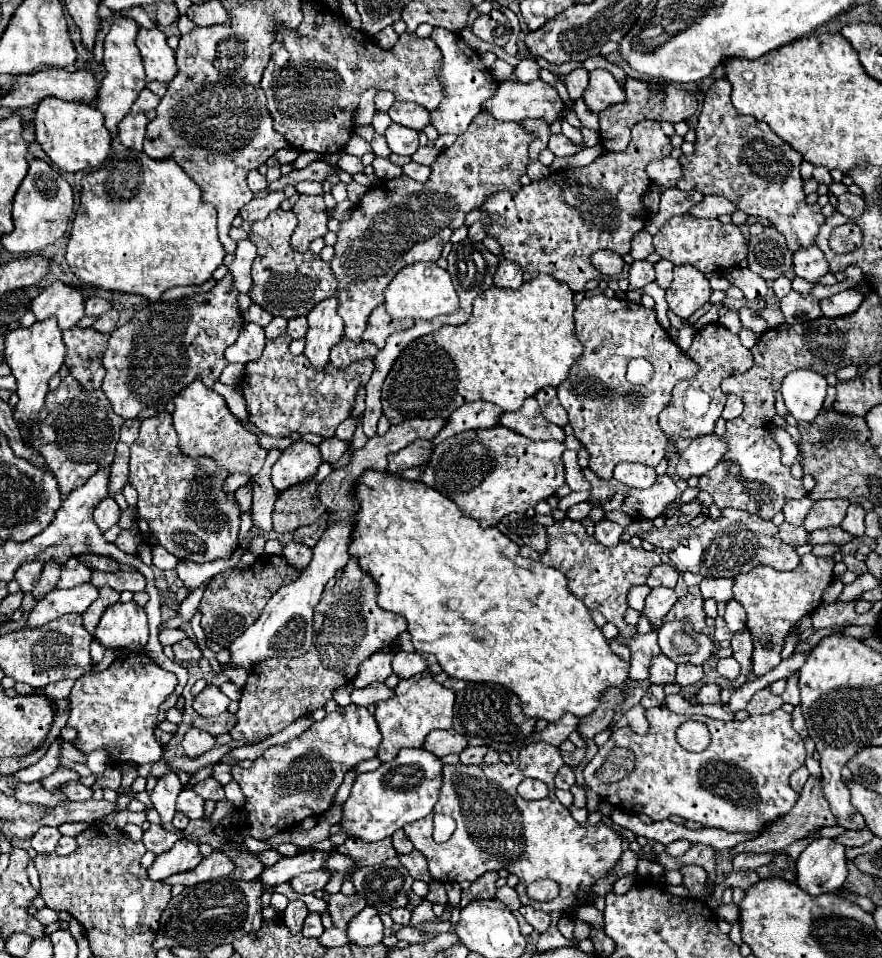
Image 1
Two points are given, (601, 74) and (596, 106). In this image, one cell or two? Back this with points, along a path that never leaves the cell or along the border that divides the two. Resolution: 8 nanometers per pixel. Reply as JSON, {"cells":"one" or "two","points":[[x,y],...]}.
{"cells":"one","points":[[597,91]]}

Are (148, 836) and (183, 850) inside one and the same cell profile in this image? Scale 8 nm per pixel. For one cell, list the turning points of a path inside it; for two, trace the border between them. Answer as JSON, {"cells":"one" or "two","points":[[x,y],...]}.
{"cells":"two","points":[[156,856],[162,855],[163,853],[169,851],[169,849],[171,849],[171,847],[173,847],[173,845],[181,837]]}

